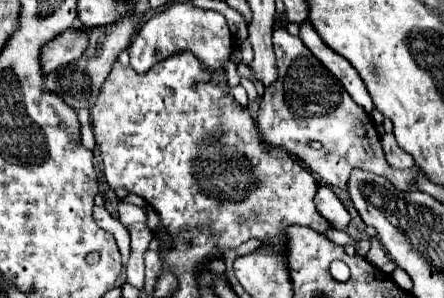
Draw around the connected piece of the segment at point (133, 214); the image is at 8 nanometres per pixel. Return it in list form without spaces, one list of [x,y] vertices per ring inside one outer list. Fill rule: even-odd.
[[[118,202],[118,206],[120,206],[120,222],[126,228],[134,222],[146,222],[146,214],[144,214],[142,208],[132,206],[132,204],[124,204],[124,202]]]

